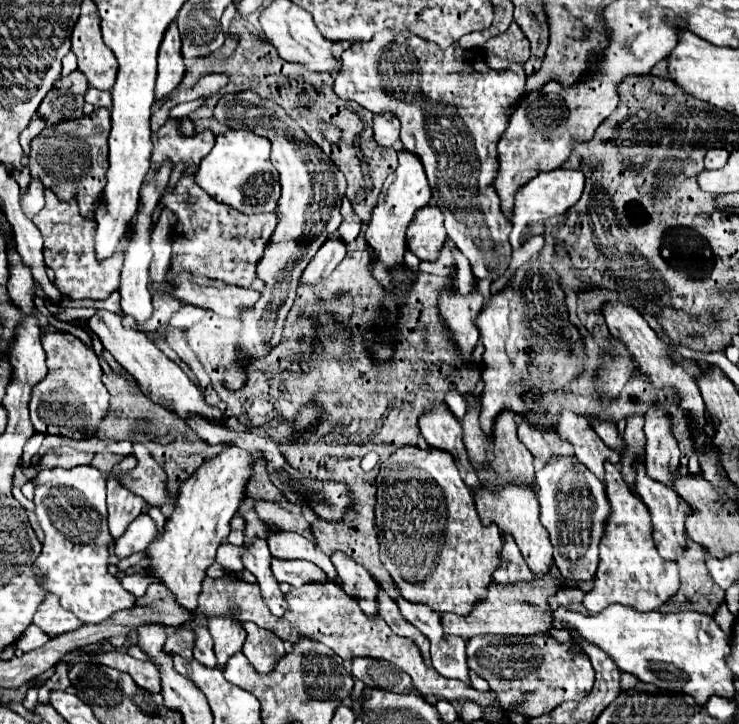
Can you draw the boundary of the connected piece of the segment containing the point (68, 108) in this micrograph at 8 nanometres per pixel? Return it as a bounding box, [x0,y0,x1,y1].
[37,70,87,126]

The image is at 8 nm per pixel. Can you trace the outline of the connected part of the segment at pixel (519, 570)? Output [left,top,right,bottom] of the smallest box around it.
[493,536,535,584]

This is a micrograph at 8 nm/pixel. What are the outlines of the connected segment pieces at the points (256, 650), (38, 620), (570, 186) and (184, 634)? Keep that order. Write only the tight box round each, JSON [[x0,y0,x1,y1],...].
[[243,622,285,672],[33,596,81,636],[509,168,583,248],[165,630,193,660]]

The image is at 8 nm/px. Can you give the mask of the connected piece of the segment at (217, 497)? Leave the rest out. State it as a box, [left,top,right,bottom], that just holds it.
[147,446,263,610]

